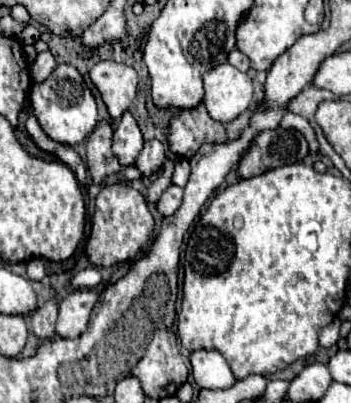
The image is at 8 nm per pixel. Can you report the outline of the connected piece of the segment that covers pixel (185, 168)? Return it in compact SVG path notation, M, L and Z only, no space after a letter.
M176 160L174 174L172 174L172 184L184 188L186 182L188 182L188 176L190 176L190 164L188 164L188 160Z

